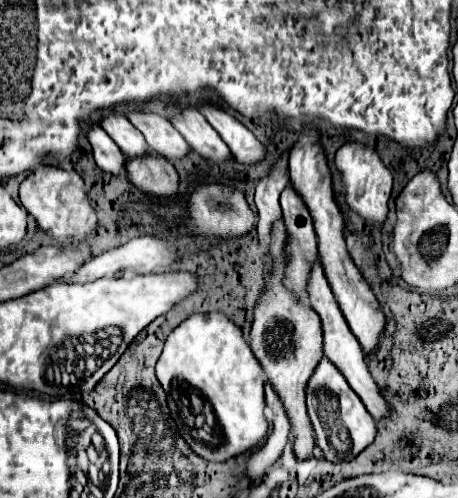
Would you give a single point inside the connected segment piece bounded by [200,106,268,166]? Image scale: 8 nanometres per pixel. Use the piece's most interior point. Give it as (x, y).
(247, 150)

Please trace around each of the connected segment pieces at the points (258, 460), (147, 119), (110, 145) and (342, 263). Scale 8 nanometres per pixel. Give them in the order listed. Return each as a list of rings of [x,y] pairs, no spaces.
[[[264,382],[264,390],[266,390],[266,404],[272,408],[274,412],[274,422],[272,422],[272,432],[266,440],[266,444],[248,458],[248,472],[252,476],[254,482],[258,482],[266,468],[270,468],[282,454],[286,442],[288,442],[288,434],[290,434],[290,422],[288,422],[288,414],[284,414],[284,406],[280,402],[280,396],[272,390],[270,382]]]
[[[128,112],[128,118],[144,134],[154,154],[160,154],[170,162],[182,160],[190,154],[190,146],[166,118],[152,112]]]
[[[98,126],[90,128],[88,140],[92,144],[98,168],[102,168],[104,172],[110,172],[114,176],[126,174],[126,156],[102,128],[98,128]]]
[[[308,130],[298,138],[298,144],[290,150],[288,170],[290,170],[292,188],[300,194],[300,198],[308,206],[308,212],[312,214],[314,230],[316,230],[316,236],[318,236],[320,264],[322,264],[324,274],[326,274],[326,278],[330,282],[334,298],[336,298],[336,302],[338,302],[338,306],[340,306],[352,334],[358,338],[364,352],[368,354],[378,344],[380,332],[384,328],[384,314],[380,312],[380,306],[378,306],[372,290],[368,288],[362,274],[358,272],[358,268],[354,266],[354,262],[348,256],[346,238],[342,234],[344,232],[344,218],[342,218],[342,212],[340,212],[340,208],[338,208],[338,204],[334,202],[334,196],[332,196],[330,170],[326,166],[326,158],[324,158],[324,152],[322,152],[322,146],[318,142],[316,132]]]

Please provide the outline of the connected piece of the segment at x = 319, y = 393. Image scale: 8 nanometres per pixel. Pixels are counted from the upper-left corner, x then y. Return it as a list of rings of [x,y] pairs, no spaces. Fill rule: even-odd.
[[[320,358],[312,378],[306,386],[306,406],[308,416],[316,432],[316,444],[322,448],[324,458],[330,462],[344,462],[356,458],[376,434],[376,420],[368,414],[356,392],[344,382],[344,374],[328,362],[328,358]]]

